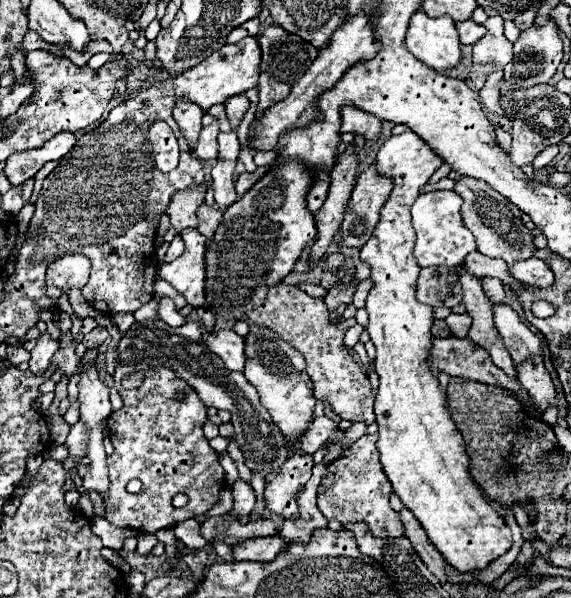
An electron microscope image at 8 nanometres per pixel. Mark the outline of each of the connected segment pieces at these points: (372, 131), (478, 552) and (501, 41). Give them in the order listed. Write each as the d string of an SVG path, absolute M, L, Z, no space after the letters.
M343 106L341 108L341 132L361 134L367 140L377 138L381 132L381 120L355 108L355 106Z
M409 128L403 134L385 140L377 154L377 172L393 180L393 192L381 208L381 220L373 236L361 248L361 260L371 264L371 278L375 282L367 296L365 308L369 312L367 332L377 348L375 372L379 376L379 388L375 398L375 414L379 426L377 450L381 454L383 470L393 486L393 492L401 498L403 506L415 514L415 518L427 532L427 538L431 540L431 544L435 544L447 564L451 564L459 572L473 572L485 570L495 558L509 552L513 540L503 516L499 516L499 512L489 504L469 472L469 454L453 422L447 392L439 386L439 380L433 376L427 362L431 354L431 326L435 318L433 308L421 304L415 296L415 282L421 268L415 264L413 256L415 228L411 224L409 208L419 196L419 190L429 182L429 178L441 164L443 160L439 160L439 156L435 156L435 152L431 152L431 148L423 144L423 138L415 136L415 132L411 132Z
M499 14L489 16L483 26L487 28L487 34L473 46L473 62L509 64L513 58L513 44L503 34L503 18Z

